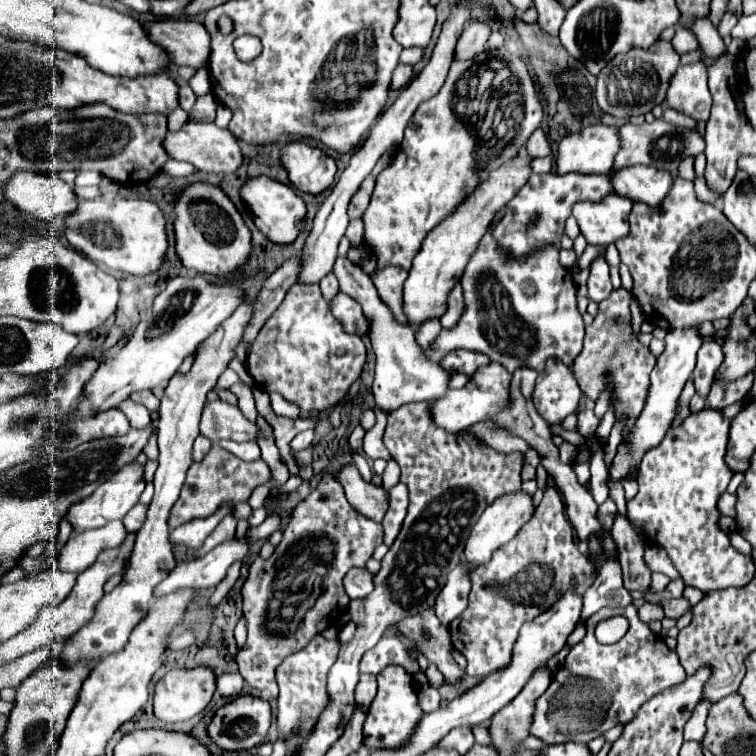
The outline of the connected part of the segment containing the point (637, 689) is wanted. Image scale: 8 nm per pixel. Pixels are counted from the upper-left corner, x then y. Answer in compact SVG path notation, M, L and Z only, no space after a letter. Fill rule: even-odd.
M629 604L619 610L603 608L595 612L585 622L585 626L585 638L569 650L565 666L553 676L549 688L537 700L531 734L547 744L587 744L593 738L605 734L609 728L617 724L627 724L649 698L669 686L681 684L687 678L677 654L663 642L661 636L653 634L649 626L639 620L635 604ZM611 616L625 616L629 618L631 626L619 642L603 646L595 640L593 630L601 620Z

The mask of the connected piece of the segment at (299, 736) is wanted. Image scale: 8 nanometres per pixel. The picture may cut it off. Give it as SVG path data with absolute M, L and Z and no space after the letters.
M319 634L303 650L287 656L283 664L277 668L277 684L279 684L277 724L285 736L289 750L299 746L299 742L307 738L311 726L315 726L319 714L327 706L327 672L335 664L339 648L341 642L337 638L327 640Z

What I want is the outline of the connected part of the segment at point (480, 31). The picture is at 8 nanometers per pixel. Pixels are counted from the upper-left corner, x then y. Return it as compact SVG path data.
M483 22L465 24L465 28L463 28L463 32L459 34L459 40L457 40L453 60L469 60L475 54L479 54L487 44L489 34L491 34L491 28Z

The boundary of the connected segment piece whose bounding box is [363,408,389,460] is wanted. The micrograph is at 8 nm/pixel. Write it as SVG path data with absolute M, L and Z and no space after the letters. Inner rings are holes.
M375 408L375 414L377 414L377 424L365 434L365 442L363 442L363 452L377 460L377 458L385 458L389 460L389 454L387 454L387 448L383 446L383 430L385 430L385 420L387 420L387 414L383 414L379 408Z

